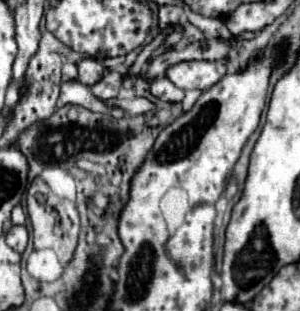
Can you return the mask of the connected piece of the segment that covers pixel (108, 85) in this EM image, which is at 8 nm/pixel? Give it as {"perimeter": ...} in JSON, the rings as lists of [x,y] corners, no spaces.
{"perimeter":[[[107,71],[99,83],[95,83],[91,87],[91,91],[99,97],[99,99],[113,99],[119,95],[119,89],[121,89],[121,83],[123,83],[123,75],[121,73],[115,73],[115,71]]]}

